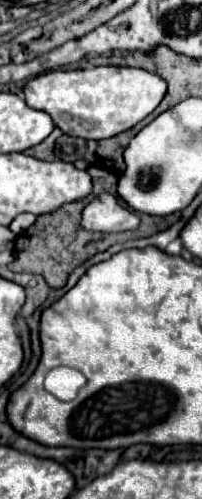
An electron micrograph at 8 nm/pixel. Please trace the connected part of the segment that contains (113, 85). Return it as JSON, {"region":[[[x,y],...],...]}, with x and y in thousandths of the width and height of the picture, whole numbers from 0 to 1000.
{"region":[[[431,134],[371,142],[243,142],[114,174],[144,214],[243,226],[322,271],[411,279],[540,279],[708,242],[807,198],[827,166],[658,134]]]}

